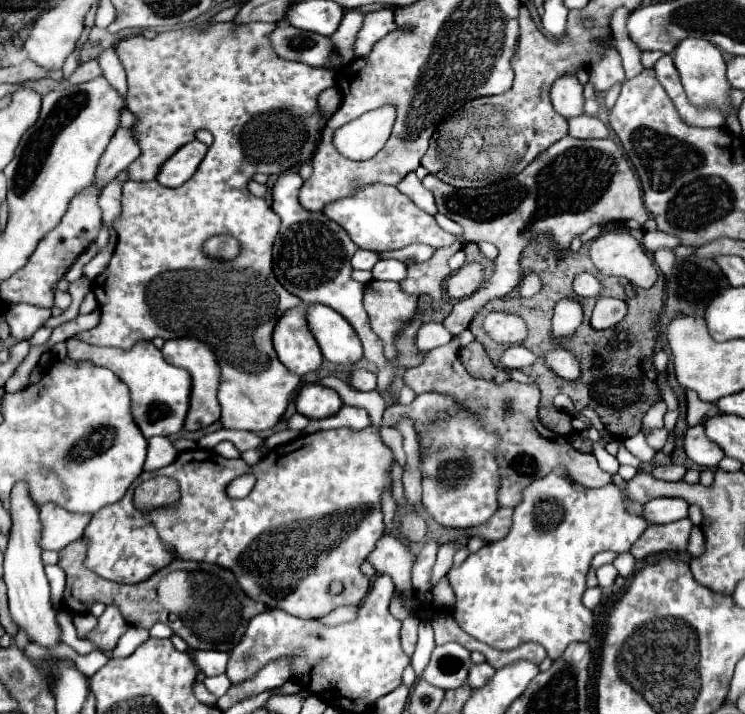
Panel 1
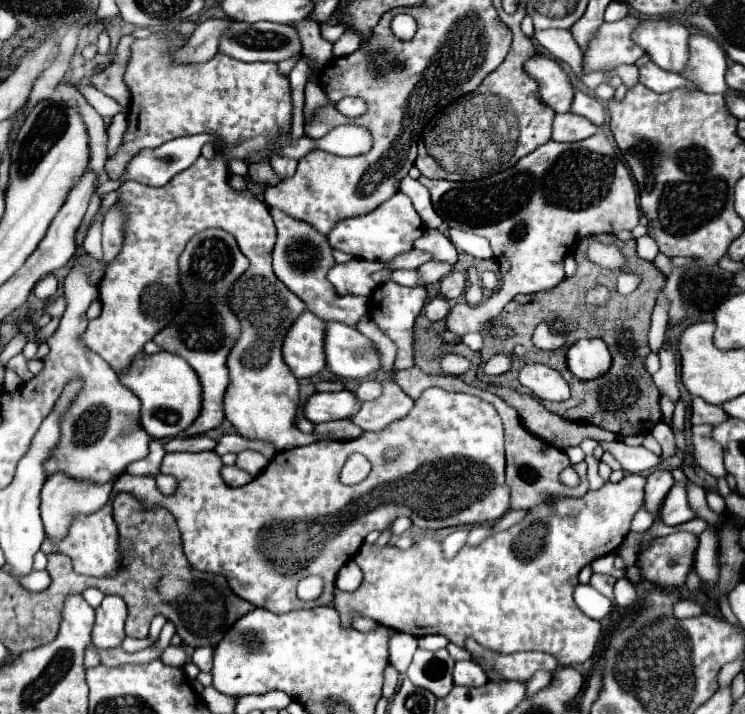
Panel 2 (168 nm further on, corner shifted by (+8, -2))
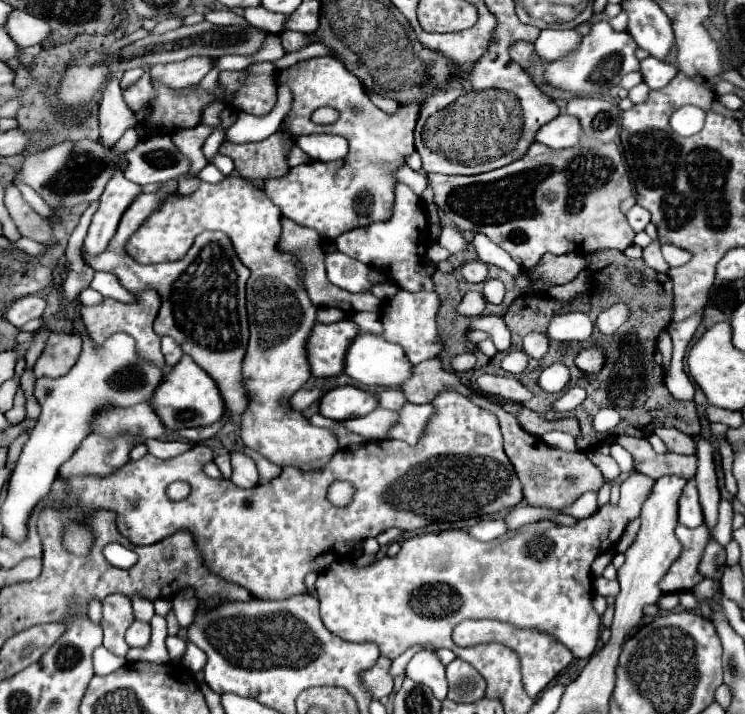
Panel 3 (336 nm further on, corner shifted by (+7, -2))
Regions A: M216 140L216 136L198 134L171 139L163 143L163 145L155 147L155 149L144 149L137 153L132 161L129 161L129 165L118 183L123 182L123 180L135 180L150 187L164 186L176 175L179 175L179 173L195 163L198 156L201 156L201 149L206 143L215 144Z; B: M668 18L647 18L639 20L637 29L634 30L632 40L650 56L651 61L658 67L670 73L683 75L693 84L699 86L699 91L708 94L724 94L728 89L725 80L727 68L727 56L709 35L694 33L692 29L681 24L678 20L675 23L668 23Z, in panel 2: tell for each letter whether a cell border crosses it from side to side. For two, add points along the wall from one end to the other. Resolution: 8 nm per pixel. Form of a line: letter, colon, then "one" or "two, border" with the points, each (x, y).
A: one
B: two, border (692, 31), (689, 34), (689, 57), (683, 74)

